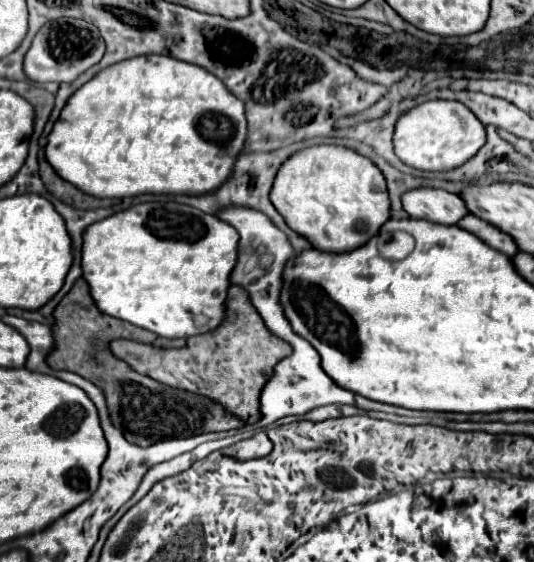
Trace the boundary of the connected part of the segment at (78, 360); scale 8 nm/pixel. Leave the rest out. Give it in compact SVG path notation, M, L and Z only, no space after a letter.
M79 278L77 286L73 286L73 290L69 290L65 298L57 304L53 318L55 318L55 324L51 330L53 330L55 346L47 356L47 364L55 370L77 372L89 382L99 384L105 394L105 402L109 396L111 422L113 426L117 426L117 430L123 432L127 442L137 446L151 446L155 442L169 440L169 438L189 438L193 434L221 432L221 430L233 430L243 426L243 422L237 416L225 412L223 406L213 404L209 398L197 396L197 402L193 402L195 398L193 394L175 390L157 380L141 376L135 370L131 370L125 362L115 358L109 350L109 342L115 338L139 340L145 344L153 344L157 348L183 348L185 340L161 338L129 322L105 316L103 312L97 310L95 302L91 300L89 286L83 278Z

